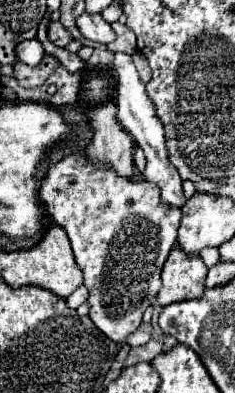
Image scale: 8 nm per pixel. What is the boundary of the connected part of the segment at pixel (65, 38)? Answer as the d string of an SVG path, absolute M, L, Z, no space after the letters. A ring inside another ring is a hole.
M52 21L52 23L50 23L50 27L48 27L48 37L50 37L50 41L52 41L54 45L58 45L58 47L66 47L70 41L74 41L72 33L66 31L60 21Z

